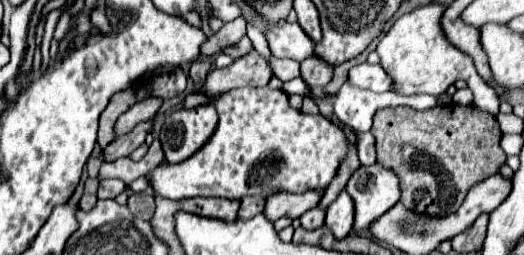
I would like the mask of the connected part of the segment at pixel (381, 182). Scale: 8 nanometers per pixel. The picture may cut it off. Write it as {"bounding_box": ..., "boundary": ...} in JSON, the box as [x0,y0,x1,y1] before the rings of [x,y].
{"bounding_box":[345,164,399,230],"boundary":[[[381,164],[359,166],[345,190],[355,202],[355,230],[365,230],[373,220],[399,202],[399,180]]]}

